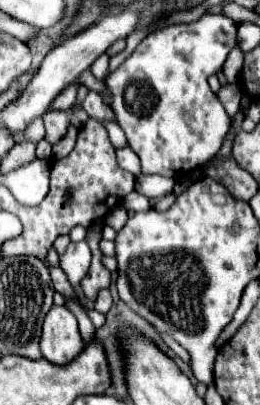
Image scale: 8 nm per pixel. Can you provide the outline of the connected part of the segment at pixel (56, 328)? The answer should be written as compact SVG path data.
M52 305L48 311L44 325L42 325L42 337L40 337L40 351L42 357L50 363L62 365L72 361L80 351L84 349L84 341L78 331L78 321L74 315L62 305Z

